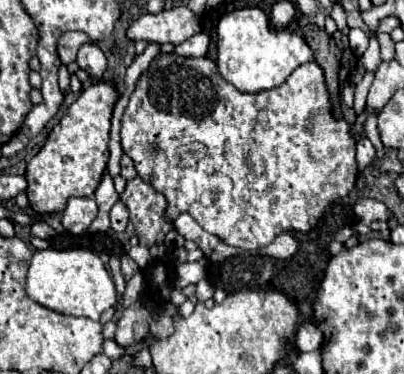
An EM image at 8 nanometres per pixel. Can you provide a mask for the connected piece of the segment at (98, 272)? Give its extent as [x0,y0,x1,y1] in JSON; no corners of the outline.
[27,248,117,321]

